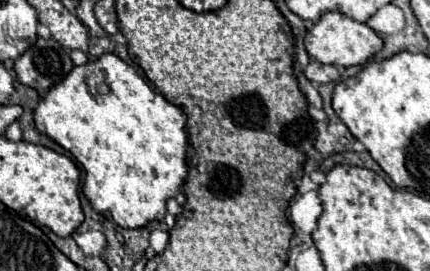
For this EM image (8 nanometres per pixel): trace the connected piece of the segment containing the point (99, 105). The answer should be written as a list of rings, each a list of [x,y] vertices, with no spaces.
[[[105,53],[97,61],[73,71],[51,91],[35,109],[35,125],[55,143],[75,155],[85,171],[83,195],[95,211],[123,229],[141,229],[151,221],[163,221],[167,215],[167,199],[181,195],[187,179],[189,133],[185,131],[185,113],[159,91],[155,91],[133,67],[117,55]]]

